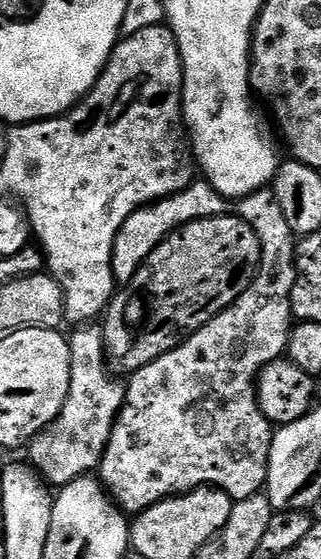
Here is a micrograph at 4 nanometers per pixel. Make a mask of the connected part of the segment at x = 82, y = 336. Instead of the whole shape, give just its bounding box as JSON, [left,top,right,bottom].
[28,326,126,486]

